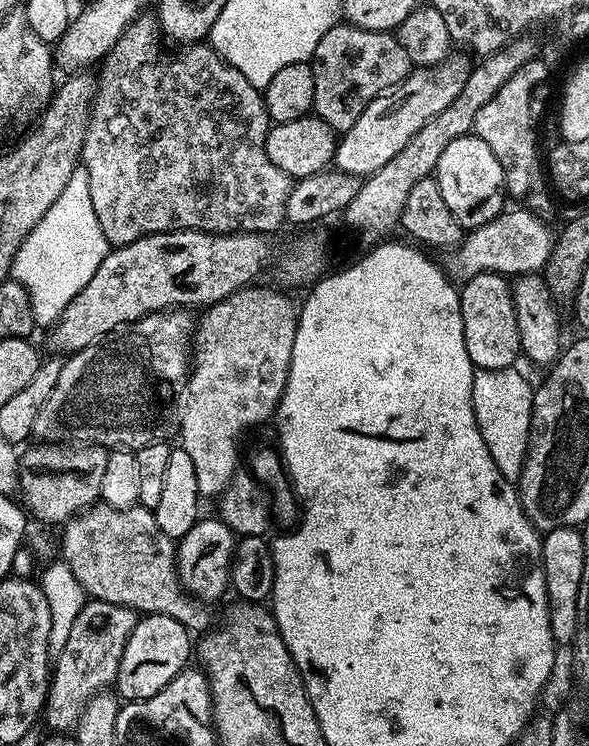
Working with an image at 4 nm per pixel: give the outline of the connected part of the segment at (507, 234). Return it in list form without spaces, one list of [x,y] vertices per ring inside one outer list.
[[[524,206],[511,212],[505,210],[490,222],[471,229],[462,243],[455,249],[456,264],[461,277],[477,276],[483,272],[498,272],[505,278],[515,277],[525,272],[540,272],[550,258],[553,233],[549,225],[540,221]]]

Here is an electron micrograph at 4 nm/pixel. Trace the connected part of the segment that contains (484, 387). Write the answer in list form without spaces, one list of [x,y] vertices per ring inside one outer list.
[[[516,366],[498,370],[482,368],[472,374],[472,405],[482,442],[486,442],[490,458],[494,458],[494,466],[498,466],[500,473],[513,482],[519,481],[526,462],[534,391],[533,385],[528,385],[527,378],[518,369]]]

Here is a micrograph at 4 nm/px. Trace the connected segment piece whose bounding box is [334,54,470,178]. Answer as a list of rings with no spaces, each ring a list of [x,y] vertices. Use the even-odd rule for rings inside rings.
[[[449,55],[435,67],[417,67],[395,88],[374,98],[374,102],[362,110],[358,122],[354,122],[354,126],[339,137],[335,167],[361,178],[382,170],[382,166],[386,166],[386,162],[390,162],[390,158],[394,158],[394,154],[398,154],[398,150],[402,150],[402,146],[406,146],[406,142],[410,142],[410,138],[414,138],[414,134],[418,134],[418,130],[422,130],[422,126],[434,118],[434,114],[442,114],[442,110],[446,110],[446,106],[458,98],[462,86],[466,86],[470,63],[466,57],[456,55]]]

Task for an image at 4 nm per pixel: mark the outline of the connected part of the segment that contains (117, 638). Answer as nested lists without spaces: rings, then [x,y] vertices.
[[[89,599],[82,614],[74,618],[74,626],[66,638],[66,646],[54,658],[50,672],[50,687],[46,705],[46,720],[52,730],[72,730],[80,721],[86,702],[94,694],[115,685],[118,666],[122,662],[122,650],[134,630],[138,616],[126,606],[114,602]]]

